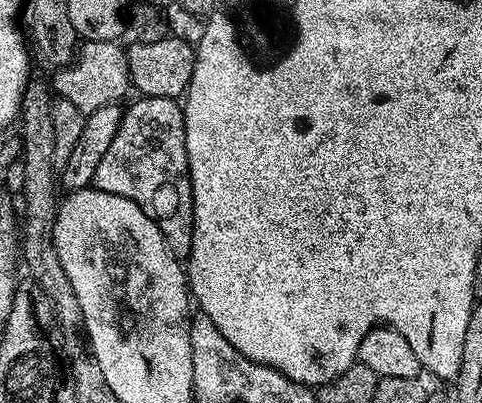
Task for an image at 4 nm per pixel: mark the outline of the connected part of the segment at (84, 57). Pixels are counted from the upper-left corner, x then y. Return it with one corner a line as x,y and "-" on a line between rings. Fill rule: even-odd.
82,41
77,51
77,57
68,66
56,71
52,89
56,97
71,100
85,115
98,108
103,108
112,102
120,103
125,93
130,93
129,55
126,47
120,41
92,42

